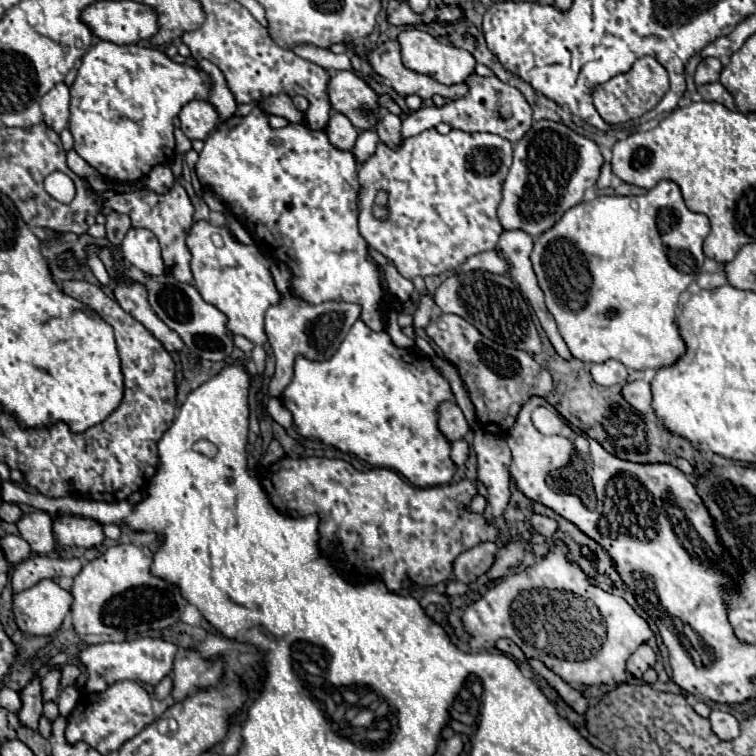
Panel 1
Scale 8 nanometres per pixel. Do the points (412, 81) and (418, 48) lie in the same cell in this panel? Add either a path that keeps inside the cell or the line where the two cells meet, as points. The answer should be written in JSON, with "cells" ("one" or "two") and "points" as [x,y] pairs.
{"cells":"two","points":[[396,38],[399,42],[399,47],[401,47],[404,66],[410,68],[411,71],[432,76],[432,78],[435,78],[440,83]]}

